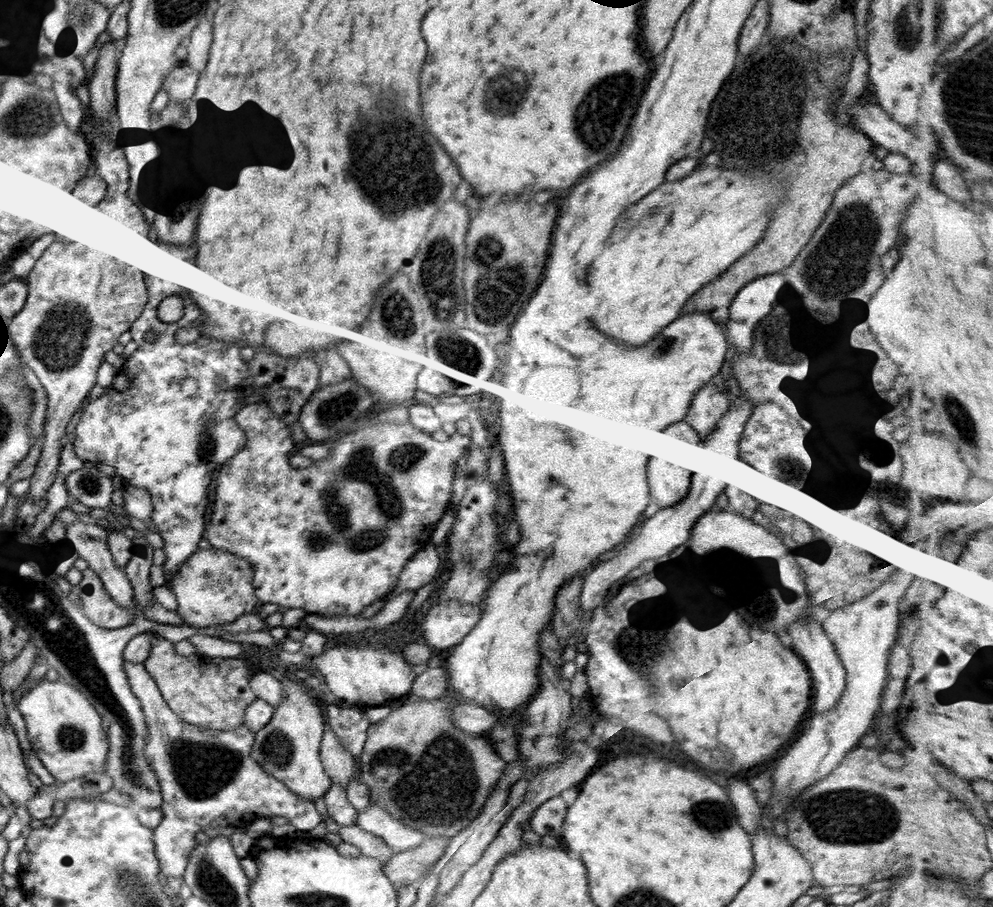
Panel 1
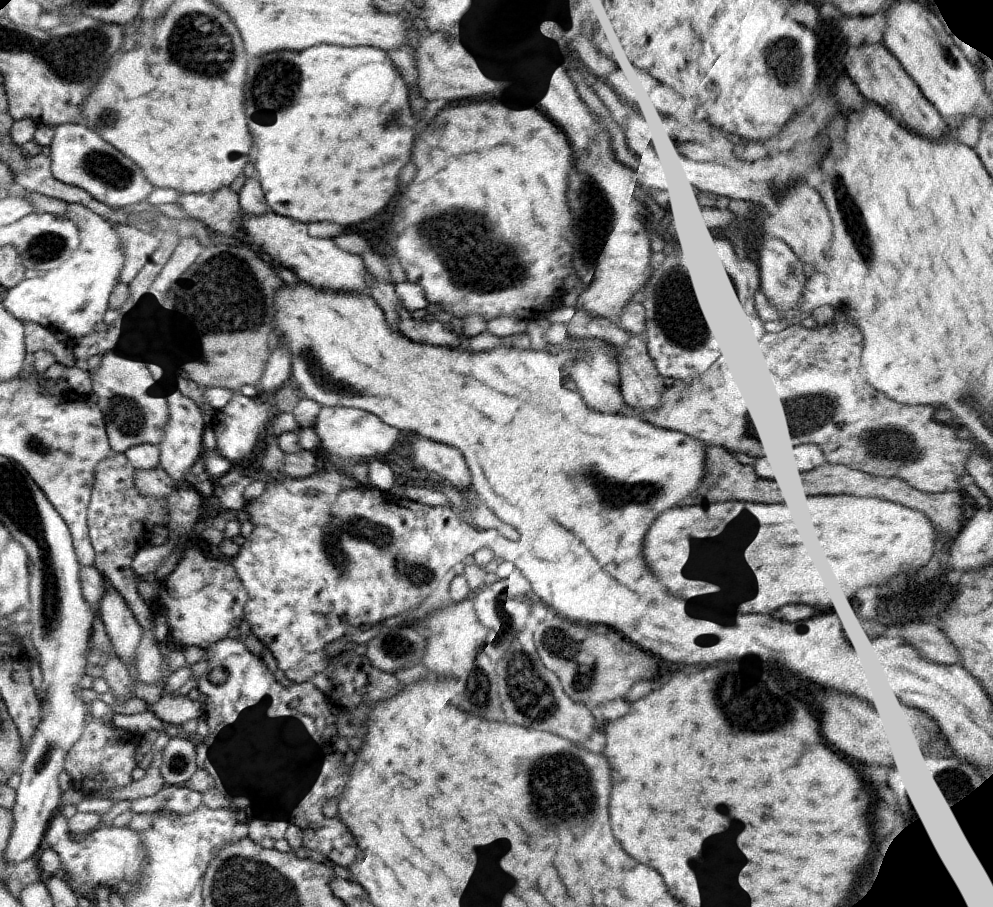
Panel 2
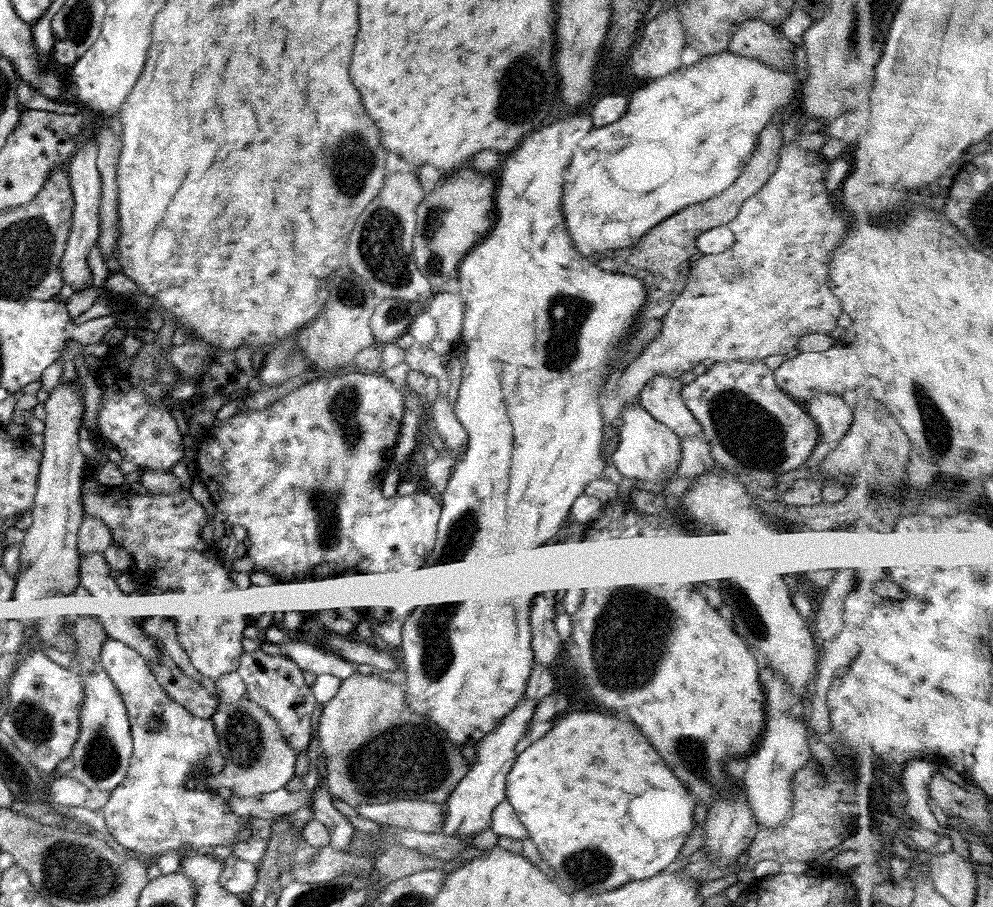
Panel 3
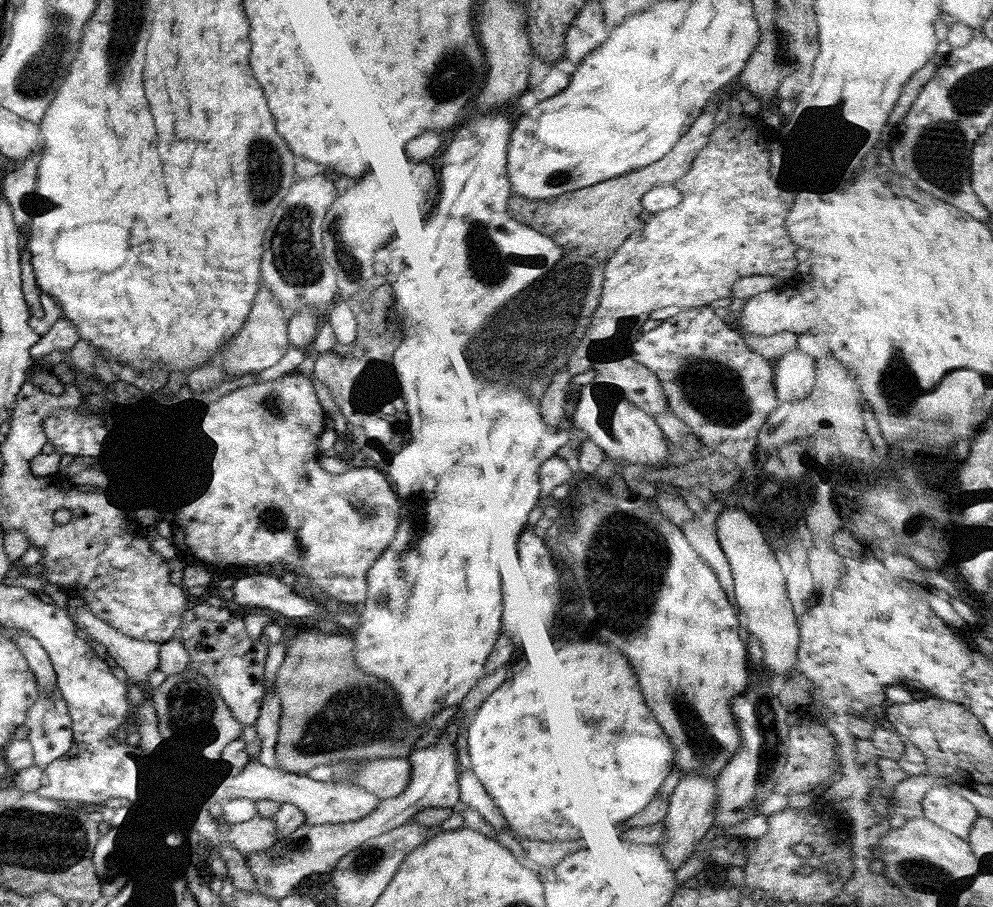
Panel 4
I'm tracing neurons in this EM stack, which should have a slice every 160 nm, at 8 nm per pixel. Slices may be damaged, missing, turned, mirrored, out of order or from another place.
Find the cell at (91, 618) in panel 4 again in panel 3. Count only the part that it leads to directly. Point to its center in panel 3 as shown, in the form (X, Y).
(95, 577)

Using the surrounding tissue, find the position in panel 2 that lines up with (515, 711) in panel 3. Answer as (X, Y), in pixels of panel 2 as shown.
(327, 261)

